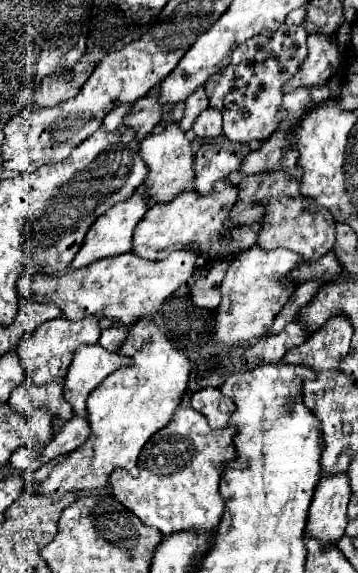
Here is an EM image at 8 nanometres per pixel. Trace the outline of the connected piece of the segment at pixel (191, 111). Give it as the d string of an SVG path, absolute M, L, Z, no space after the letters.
M202 86L202 88L198 88L194 94L190 94L186 98L186 112L184 112L184 118L180 120L180 126L184 130L190 130L194 120L198 118L198 114L202 110L206 110L206 108L208 108L208 96L206 96L206 88Z

